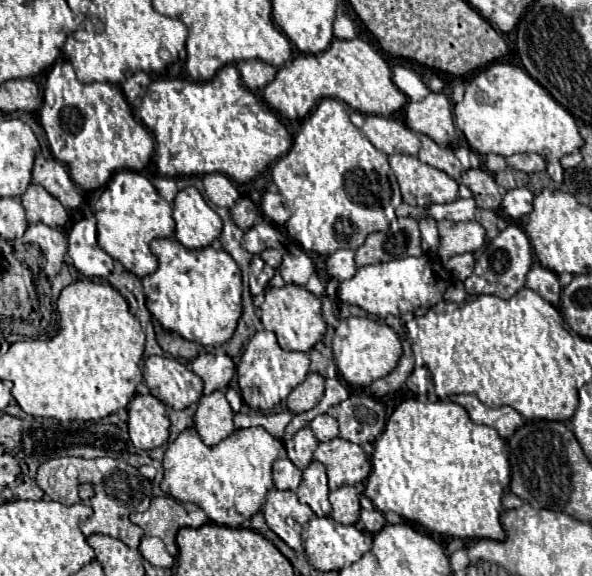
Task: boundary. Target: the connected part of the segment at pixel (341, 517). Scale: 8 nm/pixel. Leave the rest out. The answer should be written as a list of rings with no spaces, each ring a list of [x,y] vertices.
[[[344,485],[336,491],[330,493],[330,503],[332,503],[332,513],[330,517],[338,523],[350,523],[354,525],[360,515],[360,503],[358,503],[358,493],[352,485]]]

